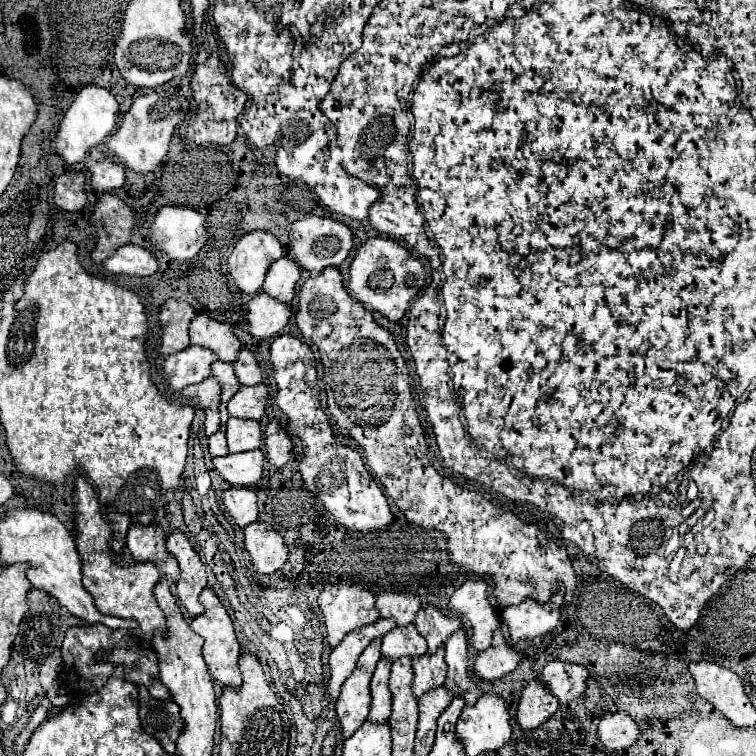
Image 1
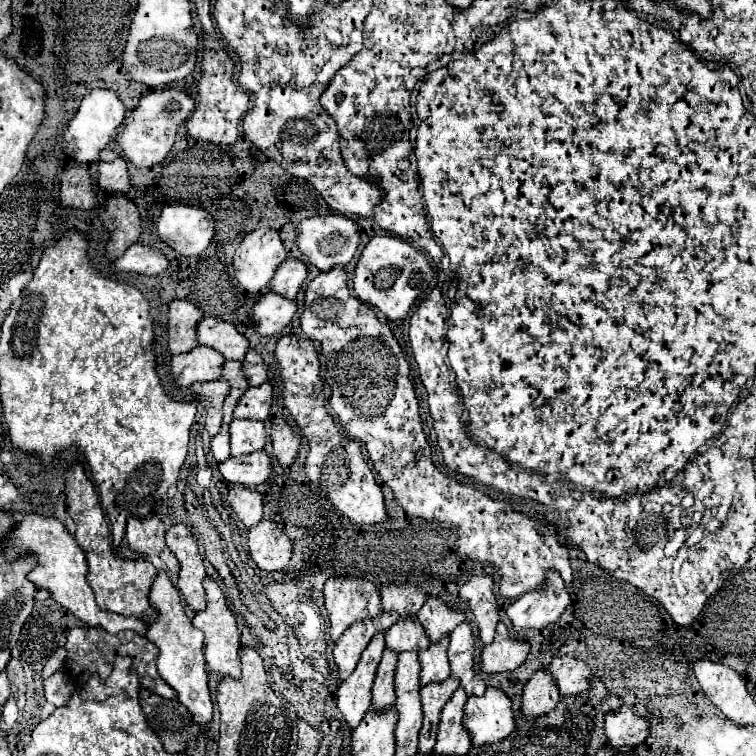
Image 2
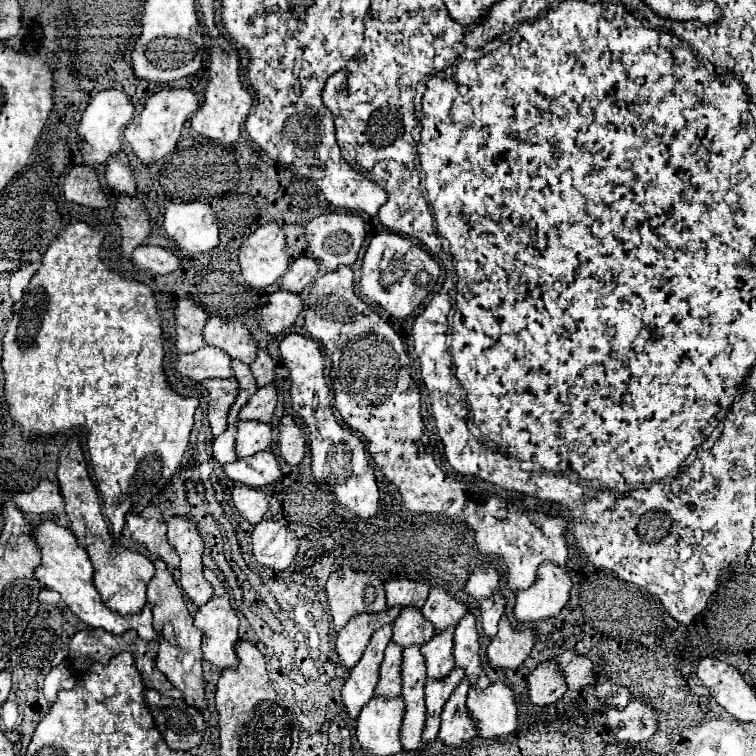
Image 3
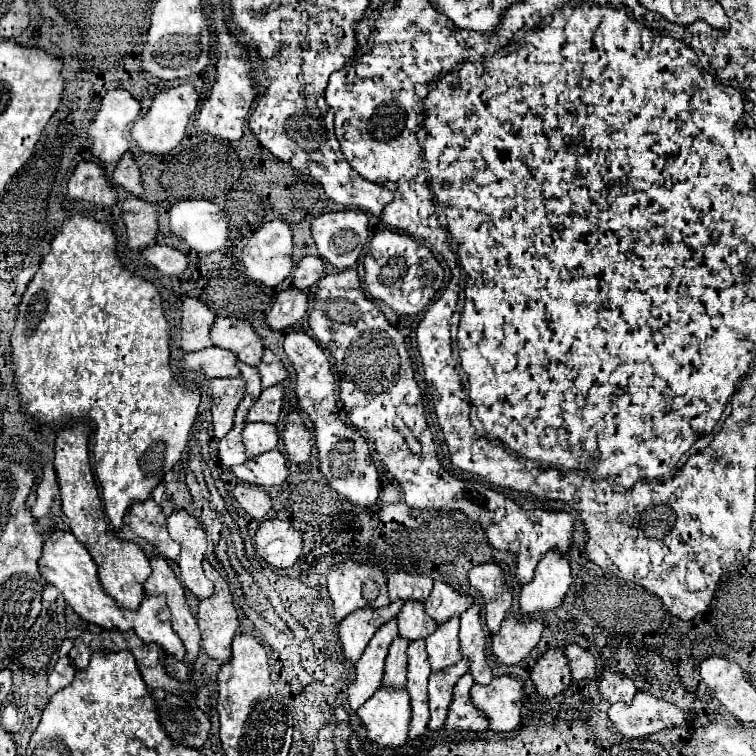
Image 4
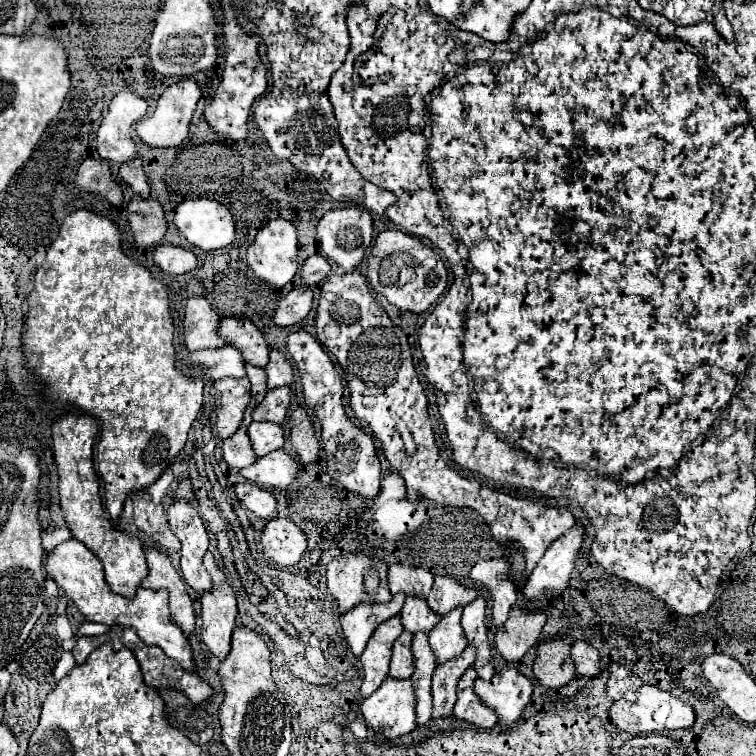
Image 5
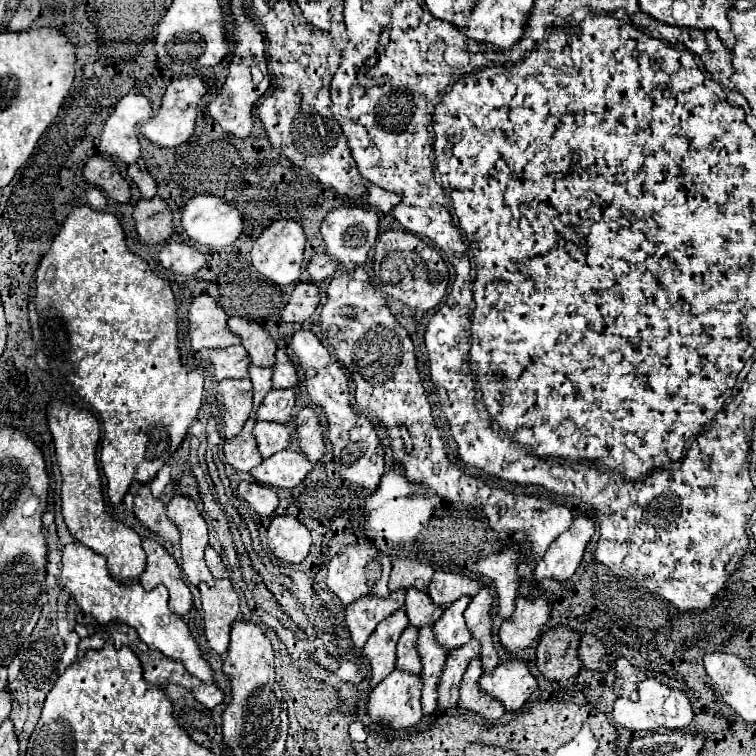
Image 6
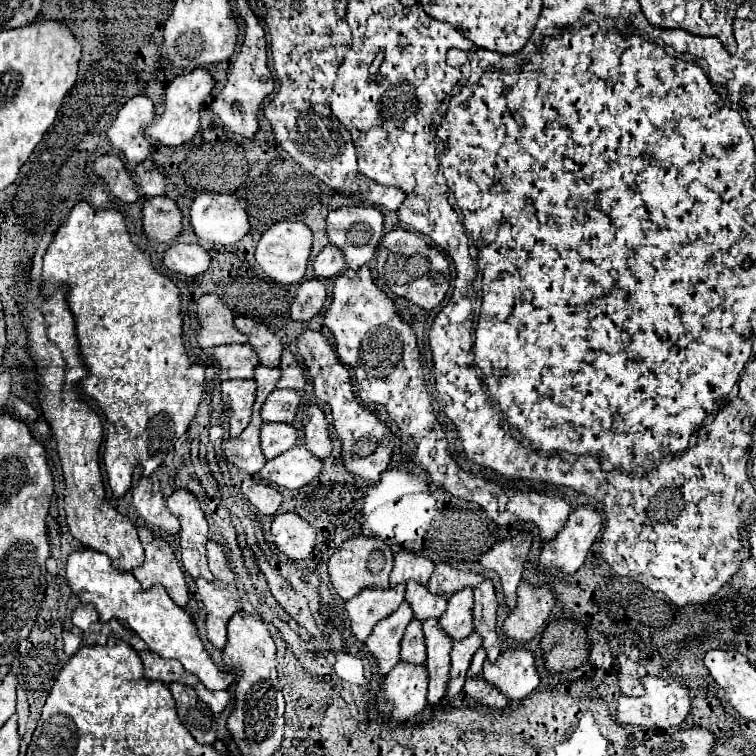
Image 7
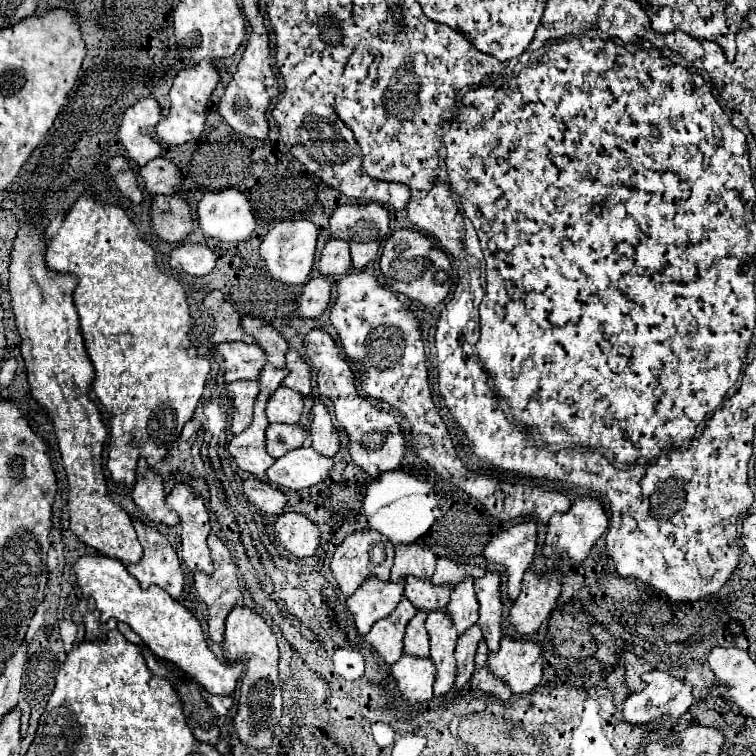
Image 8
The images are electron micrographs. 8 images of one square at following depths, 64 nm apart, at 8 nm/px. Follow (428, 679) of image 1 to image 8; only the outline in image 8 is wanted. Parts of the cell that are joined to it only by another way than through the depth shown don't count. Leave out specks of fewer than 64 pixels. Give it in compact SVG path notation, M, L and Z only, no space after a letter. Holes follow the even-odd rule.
M462 580L460 584L454 586L452 594L450 594L450 602L446 606L446 610L452 616L452 622L456 626L456 630L462 634L466 628L470 628L472 624L476 624L478 620L478 600L474 594L474 580Z

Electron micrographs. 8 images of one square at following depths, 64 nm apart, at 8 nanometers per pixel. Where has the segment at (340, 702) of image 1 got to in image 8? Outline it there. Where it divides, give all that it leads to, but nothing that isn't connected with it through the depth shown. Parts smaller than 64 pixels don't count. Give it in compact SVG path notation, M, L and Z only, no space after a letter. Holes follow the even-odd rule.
M402 598L398 608L388 614L386 618L382 618L380 622L376 622L372 626L372 630L366 634L366 642L378 652L382 654L382 658L386 660L386 664L394 664L404 650L404 630L406 624L416 616L416 608L410 604L408 598Z

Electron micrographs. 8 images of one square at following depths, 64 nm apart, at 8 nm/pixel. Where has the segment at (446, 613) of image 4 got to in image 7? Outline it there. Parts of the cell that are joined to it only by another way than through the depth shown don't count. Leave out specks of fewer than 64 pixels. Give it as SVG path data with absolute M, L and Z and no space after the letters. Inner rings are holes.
M438 564L430 582L428 582L428 588L430 592L438 592L438 594L454 594L466 586L474 588L478 586L480 582L484 580L484 576L480 572L470 572L470 570L458 570L450 564Z

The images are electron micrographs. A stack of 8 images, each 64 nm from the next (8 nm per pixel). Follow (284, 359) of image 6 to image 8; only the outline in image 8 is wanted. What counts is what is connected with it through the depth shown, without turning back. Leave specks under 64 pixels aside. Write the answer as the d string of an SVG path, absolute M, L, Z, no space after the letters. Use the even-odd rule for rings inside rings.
M290 350L286 356L286 366L290 368L290 374L282 384L300 392L302 396L312 396L312 370L306 360L302 360L298 352Z

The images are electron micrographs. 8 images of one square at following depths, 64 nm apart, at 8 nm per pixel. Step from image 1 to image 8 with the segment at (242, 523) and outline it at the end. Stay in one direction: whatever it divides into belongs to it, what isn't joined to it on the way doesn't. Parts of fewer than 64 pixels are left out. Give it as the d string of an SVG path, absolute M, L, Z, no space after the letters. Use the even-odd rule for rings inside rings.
M248 478L244 480L244 494L264 512L268 514L282 514L280 508L286 506L286 496L282 494L280 488L274 488L272 484L258 480L258 478Z

